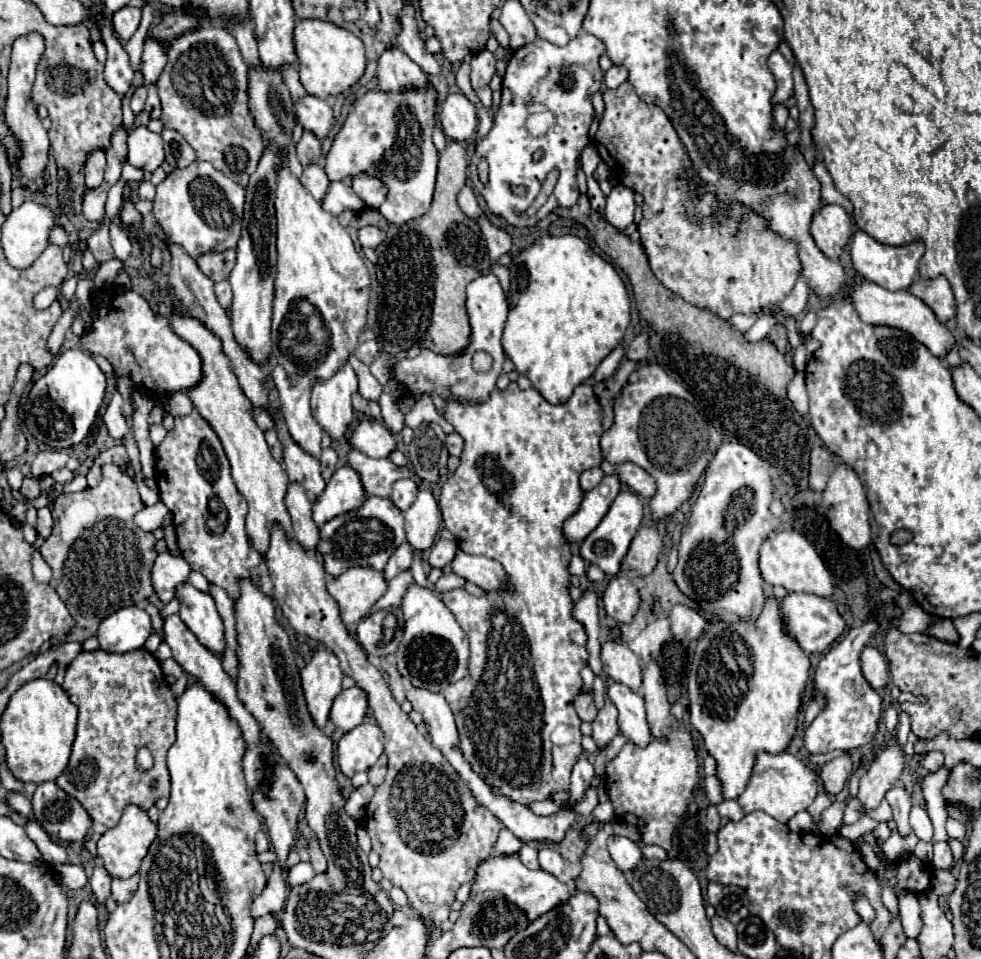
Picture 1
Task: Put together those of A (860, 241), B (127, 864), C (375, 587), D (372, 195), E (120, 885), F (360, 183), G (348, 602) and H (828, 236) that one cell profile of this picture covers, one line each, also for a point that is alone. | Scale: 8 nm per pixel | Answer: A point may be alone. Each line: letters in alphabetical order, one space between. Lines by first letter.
A
B
C G
D F
E
H

